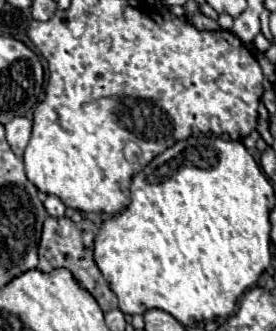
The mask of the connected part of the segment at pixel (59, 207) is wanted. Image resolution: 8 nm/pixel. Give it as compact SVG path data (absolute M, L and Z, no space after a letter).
M49 195L49 197L45 199L45 209L47 209L47 213L49 213L51 217L63 217L67 207L65 207L65 203L63 203L59 197Z

